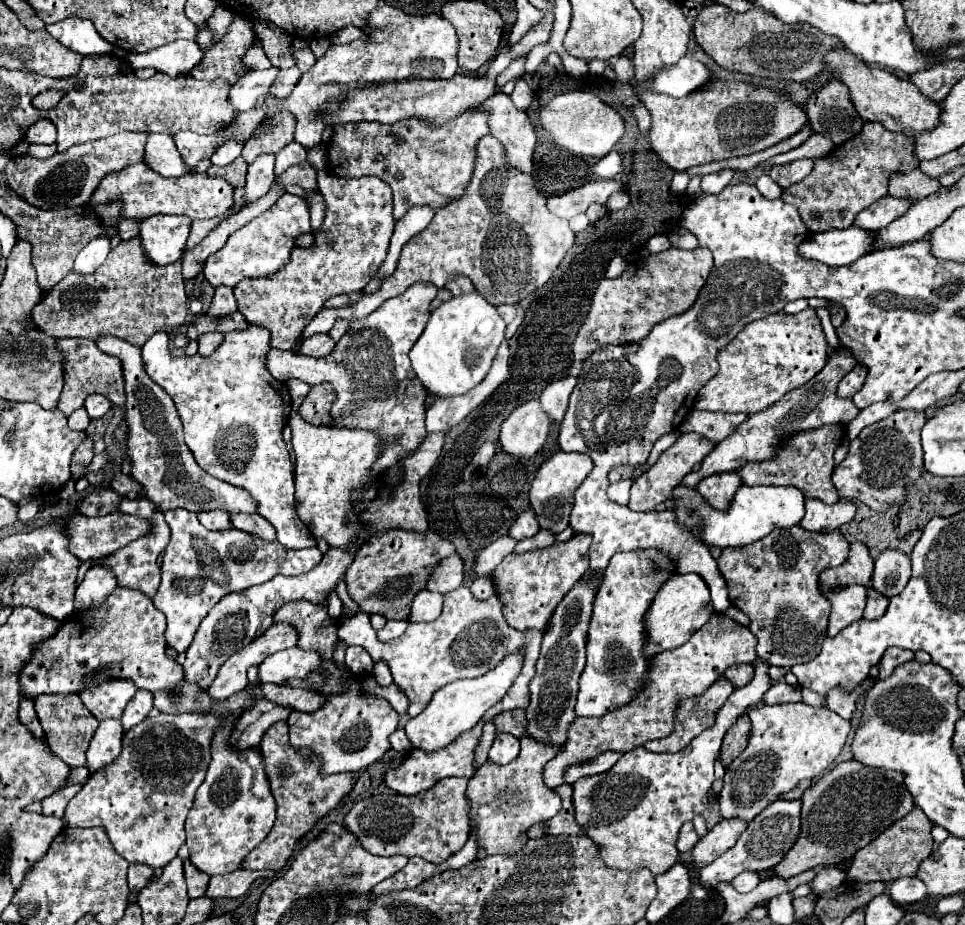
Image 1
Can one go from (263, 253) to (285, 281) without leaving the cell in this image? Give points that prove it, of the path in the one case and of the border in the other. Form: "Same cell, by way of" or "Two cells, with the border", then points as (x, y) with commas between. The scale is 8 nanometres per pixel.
Two cells, with the border (233, 289), (245, 279), (269, 278), (279, 273), (281, 269), (284, 269), (289, 264), (292, 250), (297, 247)

